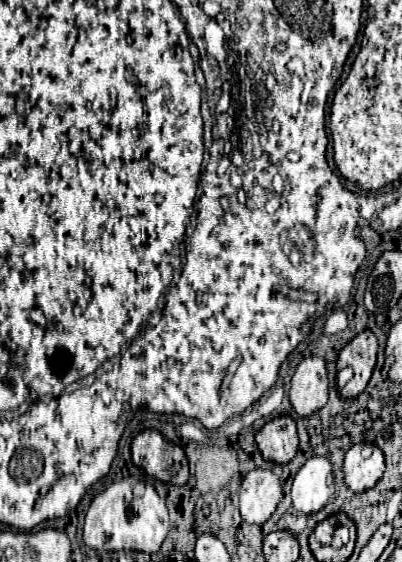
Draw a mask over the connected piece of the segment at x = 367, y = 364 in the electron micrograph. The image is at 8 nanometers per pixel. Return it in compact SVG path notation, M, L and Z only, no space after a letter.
M363 330L361 334L357 334L341 352L339 352L339 360L337 360L337 368L345 368L351 366L355 376L339 390L341 398L357 398L375 368L375 356L377 356L377 338L373 336L371 330Z

